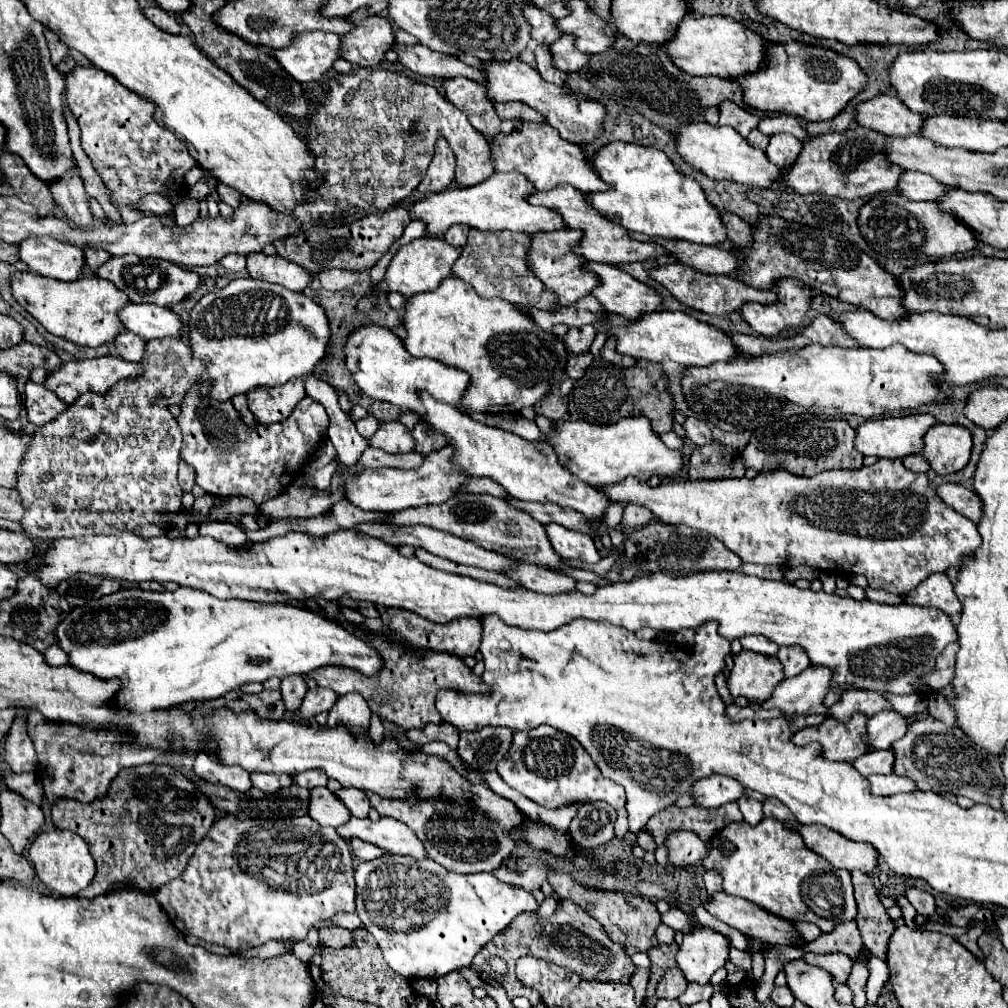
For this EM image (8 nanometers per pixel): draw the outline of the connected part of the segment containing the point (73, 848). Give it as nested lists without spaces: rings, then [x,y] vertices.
[[[50,830],[38,834],[28,850],[28,856],[36,868],[38,878],[60,896],[78,896],[78,892],[86,888],[96,876],[96,862],[88,844],[70,830]]]

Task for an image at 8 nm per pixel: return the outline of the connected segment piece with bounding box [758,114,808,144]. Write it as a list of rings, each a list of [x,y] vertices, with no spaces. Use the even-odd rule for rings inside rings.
[[[778,114],[778,116],[764,118],[764,120],[760,122],[758,130],[760,130],[764,136],[774,136],[774,134],[786,132],[786,134],[796,136],[802,144],[808,140],[808,132],[800,126],[798,118],[796,118],[796,116],[790,116],[790,114]]]

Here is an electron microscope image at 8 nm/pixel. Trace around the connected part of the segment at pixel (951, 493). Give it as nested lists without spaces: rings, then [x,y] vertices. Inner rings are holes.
[[[940,484],[936,488],[936,494],[942,498],[944,504],[954,508],[958,514],[966,516],[968,520],[972,520],[972,522],[980,520],[982,502],[972,490],[960,486],[960,484]]]

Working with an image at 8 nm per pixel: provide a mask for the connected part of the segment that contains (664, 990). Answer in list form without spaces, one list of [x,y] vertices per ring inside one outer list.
[[[680,968],[666,970],[658,984],[662,998],[678,998],[686,990],[686,986],[688,986],[688,982],[684,980],[684,974],[680,972]]]

